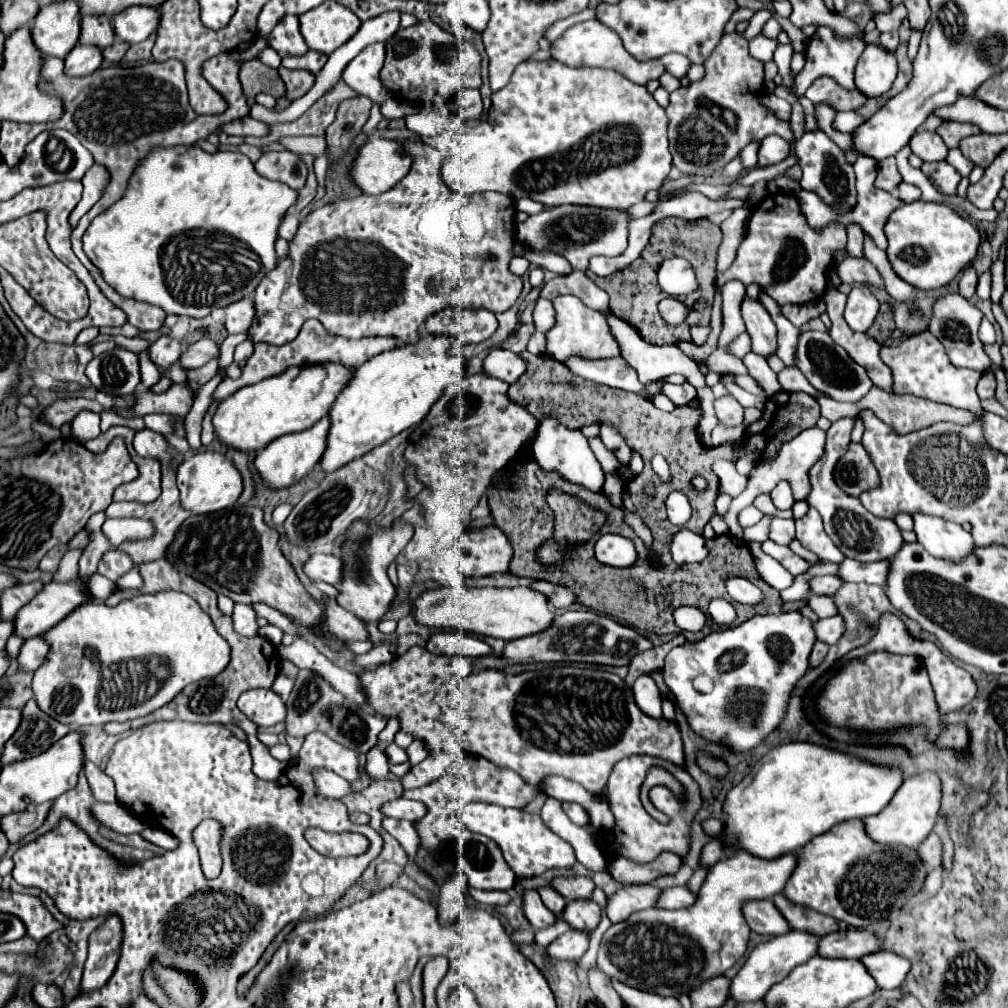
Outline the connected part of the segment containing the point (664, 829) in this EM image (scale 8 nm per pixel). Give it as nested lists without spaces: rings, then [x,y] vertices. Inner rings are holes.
[[[633,755],[621,759],[615,763],[615,767],[613,767],[613,771],[609,775],[609,781],[607,781],[607,801],[611,805],[611,813],[615,817],[615,825],[613,825],[613,829],[597,831],[594,839],[597,845],[600,841],[611,840],[611,850],[606,851],[610,857],[625,857],[625,859],[635,861],[635,863],[651,863],[665,849],[677,853],[679,857],[685,857],[689,853],[691,823],[693,823],[696,813],[701,809],[701,801],[703,799],[701,799],[697,781],[683,767],[679,767],[679,765],[671,763],[671,761],[649,755]],[[653,765],[661,765],[665,769],[669,769],[685,789],[686,799],[684,803],[680,804],[679,800],[673,794],[671,795],[671,799],[674,802],[674,819],[671,819],[668,824],[661,824],[659,821],[655,821],[643,809],[641,799],[639,799],[641,783],[645,781],[647,772]],[[682,777],[689,777],[691,781],[683,783]]]

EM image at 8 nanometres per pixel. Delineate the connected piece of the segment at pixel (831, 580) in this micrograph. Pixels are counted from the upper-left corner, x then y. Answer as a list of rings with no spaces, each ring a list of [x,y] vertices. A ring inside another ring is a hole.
[[[823,575],[823,577],[813,577],[811,591],[819,595],[833,595],[837,589],[841,589],[843,579],[835,575]]]

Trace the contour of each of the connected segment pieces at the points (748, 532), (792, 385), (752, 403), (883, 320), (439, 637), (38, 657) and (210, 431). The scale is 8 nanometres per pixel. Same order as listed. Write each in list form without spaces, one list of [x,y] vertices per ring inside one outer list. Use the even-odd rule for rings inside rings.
[[[764,515],[762,520],[757,524],[743,529],[743,540],[746,543],[750,543],[751,541],[759,541],[762,543],[767,540],[770,523],[773,519],[774,517],[771,515]]]
[[[789,365],[789,367],[785,367],[783,371],[779,371],[779,373],[777,373],[777,381],[781,383],[783,391],[805,391],[805,393],[809,393],[809,395],[813,395],[813,397],[819,397],[819,395],[821,395],[821,399],[823,399],[823,397],[827,399],[827,395],[823,395],[821,391],[817,393],[817,389],[813,389],[813,387],[809,385],[809,381],[805,381],[803,373],[801,373],[799,367],[795,367],[795,365]]]
[[[731,373],[721,375],[721,383],[725,383],[725,389],[727,389],[743,407],[759,407],[759,409],[763,409],[765,399],[759,399],[759,397],[747,393],[745,389],[741,389],[741,387],[735,383],[735,375],[731,375]]]
[[[881,305],[879,307],[879,313],[875,317],[875,323],[871,325],[871,329],[867,331],[869,337],[873,337],[877,343],[885,343],[891,333],[895,329],[895,323],[893,323],[893,313],[891,313],[891,307],[889,305]]]
[[[437,631],[429,637],[427,647],[435,655],[463,655],[463,657],[485,657],[491,655],[491,647],[469,633],[459,631]]]
[[[33,637],[31,641],[25,641],[19,655],[17,655],[17,663],[19,663],[19,671],[27,671],[33,673],[37,671],[47,655],[47,643],[43,641],[43,637]]]
[[[215,401],[214,403],[211,404],[202,422],[201,442],[205,446],[209,445],[215,439],[214,427],[211,423],[211,419],[219,403],[220,401]]]

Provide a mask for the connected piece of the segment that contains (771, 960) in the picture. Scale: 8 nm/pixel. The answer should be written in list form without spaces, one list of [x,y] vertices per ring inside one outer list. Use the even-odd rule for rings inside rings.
[[[791,931],[787,935],[779,935],[779,937],[771,937],[765,943],[759,943],[751,955],[747,957],[747,961],[743,963],[743,967],[739,969],[739,973],[731,979],[731,989],[729,989],[729,999],[735,1001],[737,1005],[741,1003],[751,1003],[751,1001],[759,1001],[763,997],[763,993],[767,993],[767,989],[775,983],[781,981],[783,977],[787,977],[787,973],[805,963],[807,959],[811,959],[817,953],[817,941],[819,937],[811,937],[805,931]]]

